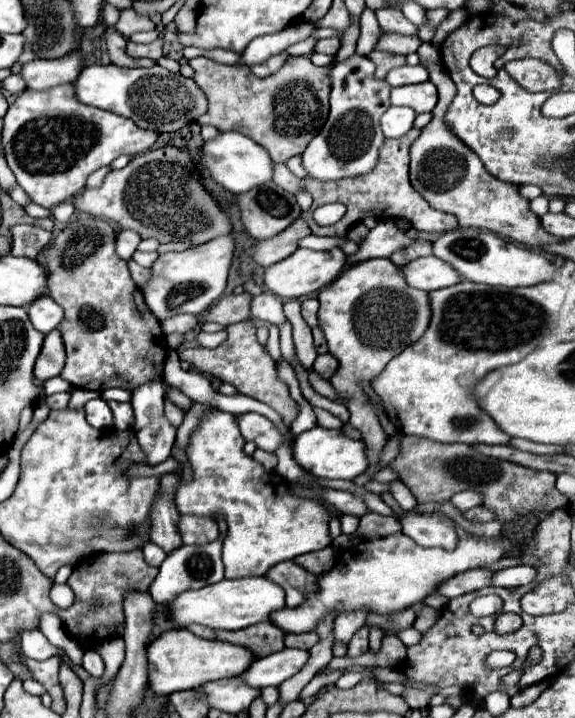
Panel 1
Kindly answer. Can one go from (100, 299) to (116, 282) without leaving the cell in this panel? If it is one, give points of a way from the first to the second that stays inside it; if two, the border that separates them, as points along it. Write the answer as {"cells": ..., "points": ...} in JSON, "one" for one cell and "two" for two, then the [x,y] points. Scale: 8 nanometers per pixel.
{"cells":"one","points":[[111,292]]}

